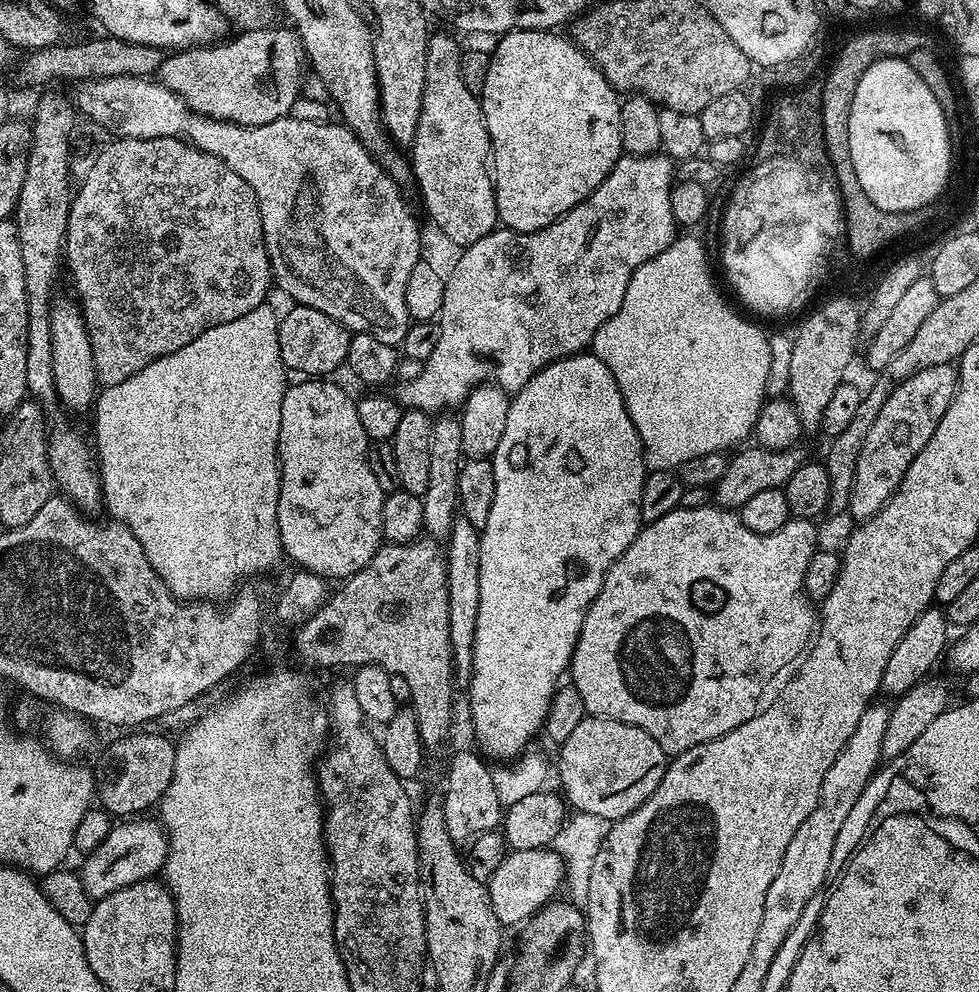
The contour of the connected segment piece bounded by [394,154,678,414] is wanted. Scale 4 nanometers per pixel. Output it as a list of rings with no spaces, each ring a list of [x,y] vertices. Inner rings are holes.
[[[663,154],[621,155],[620,161],[613,166],[612,173],[582,203],[574,206],[560,220],[554,221],[549,228],[533,232],[512,232],[509,228],[500,226],[486,238],[480,238],[478,242],[467,245],[461,251],[464,253],[457,258],[456,265],[449,272],[446,272],[442,306],[438,317],[440,337],[435,346],[434,354],[430,354],[430,358],[423,361],[422,374],[418,374],[413,380],[405,380],[399,385],[401,388],[394,392],[395,399],[405,409],[417,412],[440,414],[445,410],[456,410],[463,405],[474,389],[481,387],[485,382],[500,388],[503,392],[515,394],[522,386],[526,386],[526,382],[530,382],[530,378],[534,378],[534,374],[541,372],[547,364],[552,364],[555,360],[561,360],[567,356],[578,356],[585,351],[591,345],[597,330],[610,318],[614,318],[614,314],[618,314],[618,310],[626,298],[626,286],[630,286],[630,278],[634,278],[636,268],[642,266],[650,258],[662,254],[662,250],[669,248],[678,239],[678,225],[674,218],[674,210],[670,206],[670,194],[674,183],[672,168],[674,168],[674,162],[669,156]]]

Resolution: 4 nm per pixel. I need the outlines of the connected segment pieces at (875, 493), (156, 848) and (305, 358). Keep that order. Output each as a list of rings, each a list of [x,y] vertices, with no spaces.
[[[951,363],[920,366],[913,372],[916,372],[913,376],[893,387],[882,410],[878,410],[874,424],[866,430],[866,442],[862,442],[862,450],[858,454],[854,486],[848,499],[847,511],[852,512],[853,521],[863,521],[881,501],[891,497],[902,482],[910,462],[914,462],[922,446],[930,442],[930,434],[934,434],[938,422],[942,422],[942,414],[946,414],[954,398],[958,372]]]
[[[128,818],[117,823],[106,838],[106,842],[102,842],[102,846],[98,846],[83,857],[84,865],[78,868],[78,875],[86,894],[93,902],[114,894],[114,890],[122,890],[131,884],[155,877],[163,869],[164,858],[168,853],[168,838],[164,835],[163,827],[155,819],[152,819],[153,821],[144,819],[148,818]]]
[[[292,306],[278,324],[278,346],[285,369],[301,372],[304,378],[328,378],[345,367],[350,333],[322,310]]]

